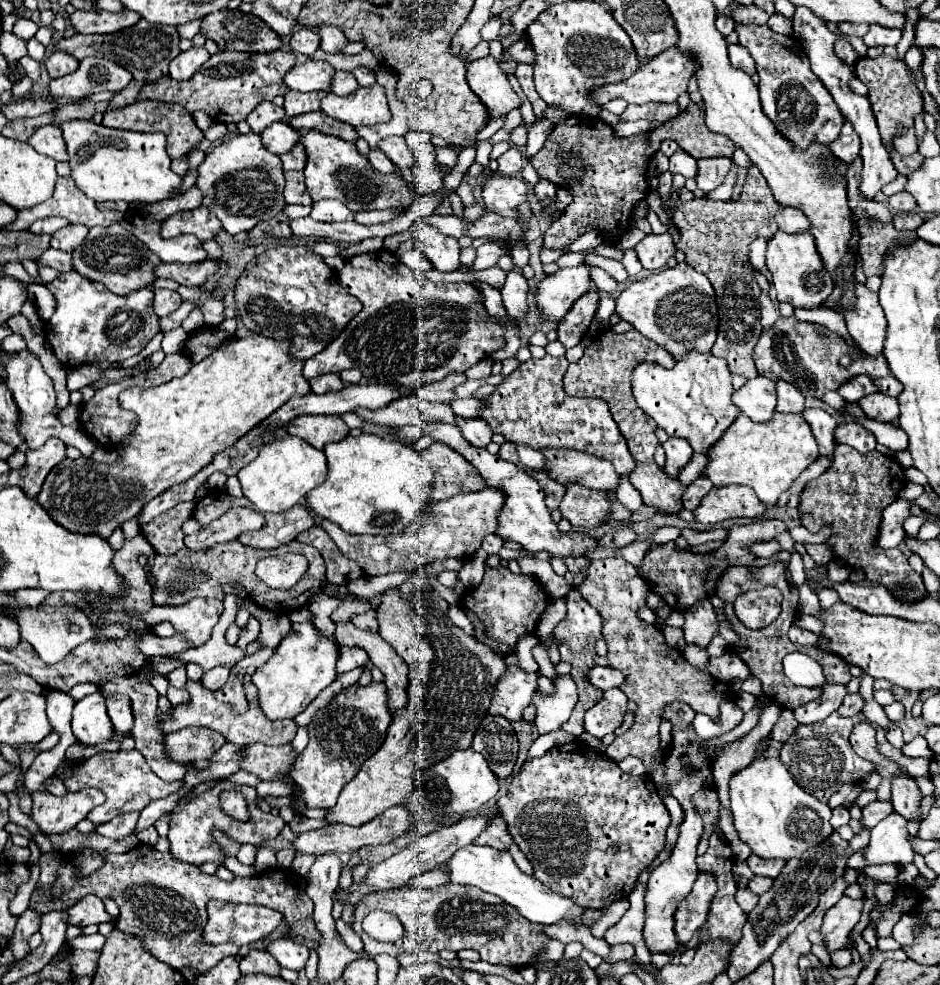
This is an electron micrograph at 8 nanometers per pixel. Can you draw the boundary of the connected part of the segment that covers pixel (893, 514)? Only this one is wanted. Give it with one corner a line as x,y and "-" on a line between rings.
897,499
883,511
883,527
879,533
879,547
897,547
905,539
905,529
903,521
911,517
911,505
913,501
907,499

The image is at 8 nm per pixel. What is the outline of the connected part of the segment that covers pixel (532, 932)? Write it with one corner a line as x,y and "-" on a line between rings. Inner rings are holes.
441,885
435,889
419,889
419,887
401,887
401,889
389,889
389,891
377,891
363,895
355,909
355,933
363,939
365,951
379,955
399,955
399,953
417,953
417,951
431,951
437,953
441,949
461,951
461,949
473,949
481,955
483,961
495,963
495,965
507,965
507,967
525,967
533,959
537,959
543,953
543,947
547,941
551,941
549,935
543,933
545,927
539,927
539,923
527,923
515,907
509,903
503,903
503,899
485,893
477,887
463,887
463,885
-
371,909
389,911
399,917
399,921
405,927
405,937
397,943
377,943
371,939
361,923

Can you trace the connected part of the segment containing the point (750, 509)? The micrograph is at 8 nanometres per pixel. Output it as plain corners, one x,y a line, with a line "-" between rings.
727,485
713,487
693,511
695,519
705,525
715,525
733,517
757,517
767,507
755,497
749,487

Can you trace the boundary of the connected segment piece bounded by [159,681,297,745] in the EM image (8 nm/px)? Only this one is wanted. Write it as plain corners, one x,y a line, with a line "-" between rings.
187,681
187,691
191,693
191,705
189,707
175,707
171,715
159,713
161,727
163,727
165,735
173,733
177,729
183,729
187,725
199,725
199,727
209,727
213,731
219,731
221,735
225,735
225,739
229,743
235,743
235,745
247,745
247,743
283,745
283,743
291,743
295,739
295,733
297,733
295,719
279,719
279,721
267,719
263,715
263,709
259,707
257,687
253,683
245,685
245,695
247,695
247,701
249,701
249,709
243,715
235,715
235,711
231,711
231,707
227,707
227,703
219,703
213,693
203,691
199,681

